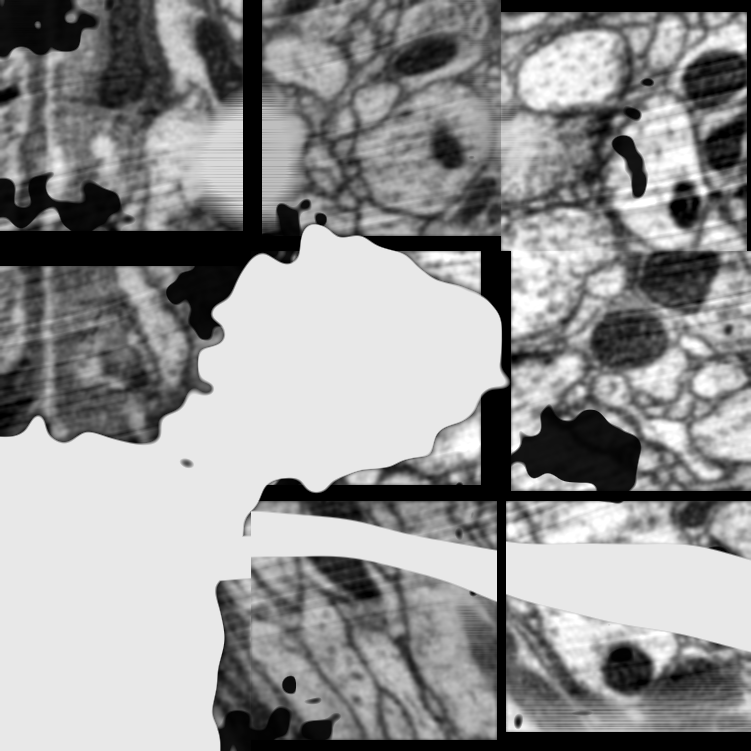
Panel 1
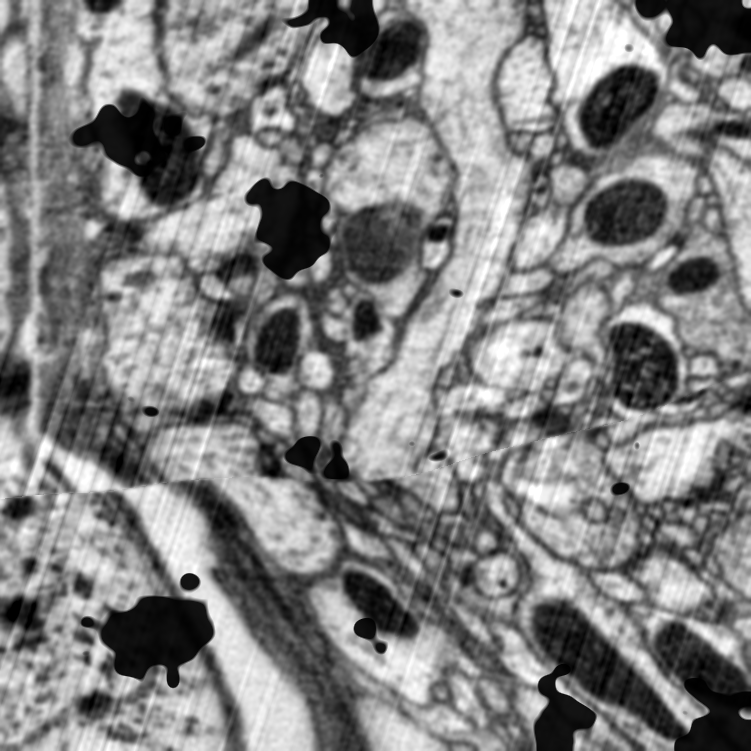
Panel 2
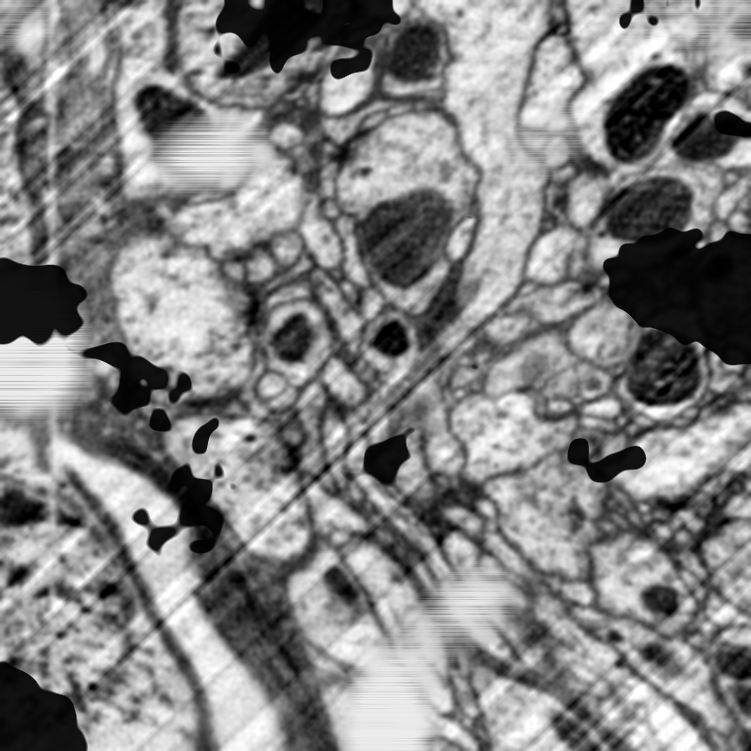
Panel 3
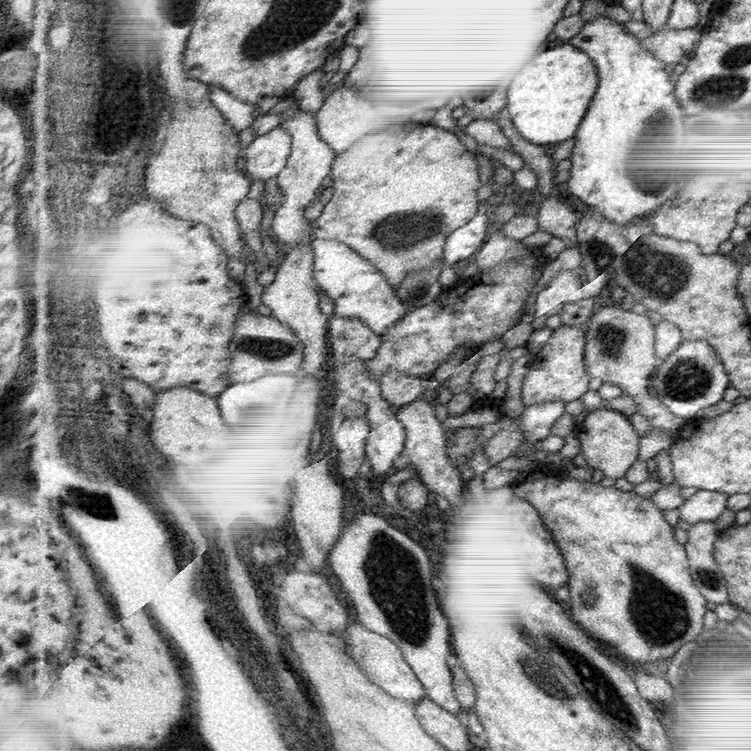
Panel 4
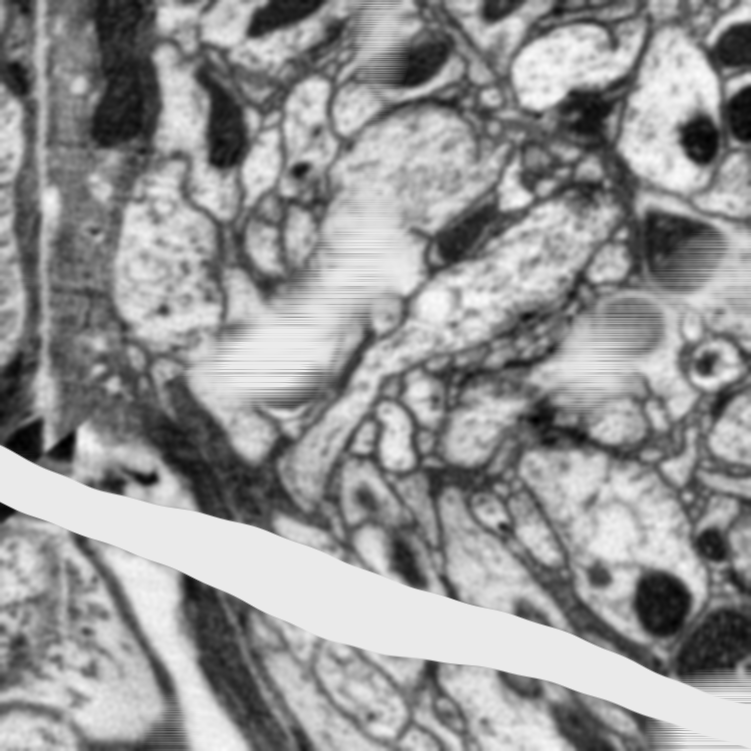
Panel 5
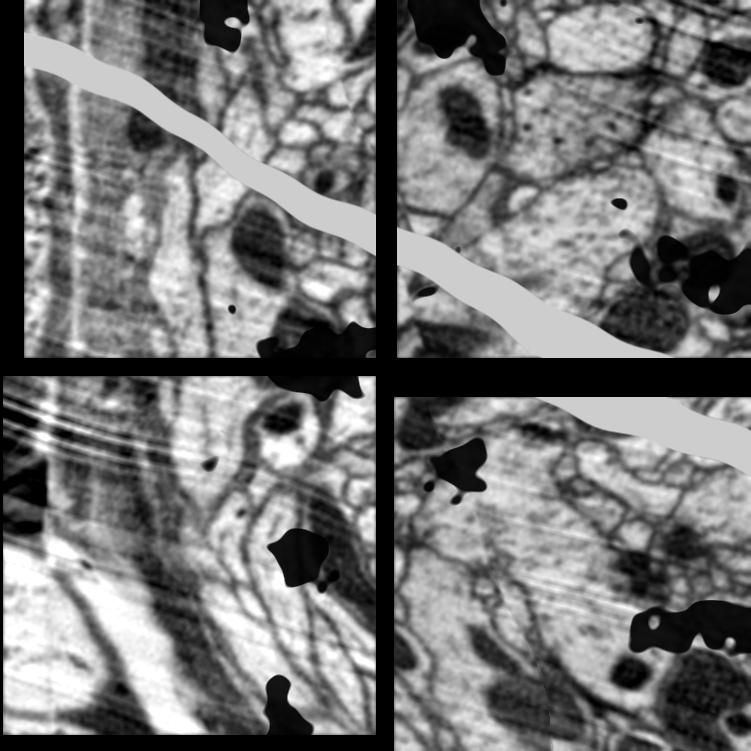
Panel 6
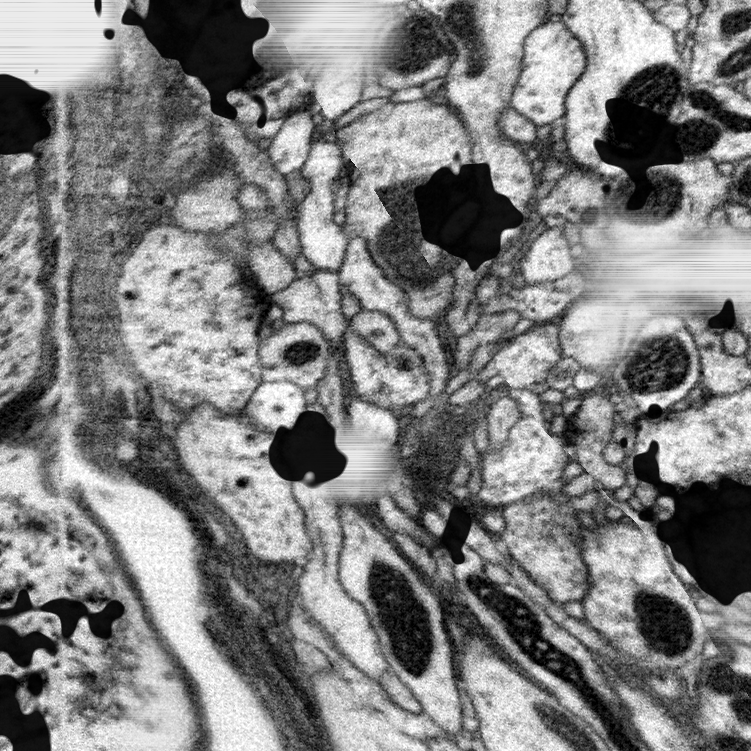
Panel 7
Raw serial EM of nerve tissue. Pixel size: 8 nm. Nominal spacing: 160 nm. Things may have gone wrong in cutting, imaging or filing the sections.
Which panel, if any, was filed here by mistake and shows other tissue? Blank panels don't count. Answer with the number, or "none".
none

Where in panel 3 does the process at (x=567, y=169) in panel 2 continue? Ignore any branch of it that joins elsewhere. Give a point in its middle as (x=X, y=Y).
(x=586, y=194)

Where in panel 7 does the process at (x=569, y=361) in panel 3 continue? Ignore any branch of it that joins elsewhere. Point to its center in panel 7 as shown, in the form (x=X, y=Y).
(x=503, y=416)

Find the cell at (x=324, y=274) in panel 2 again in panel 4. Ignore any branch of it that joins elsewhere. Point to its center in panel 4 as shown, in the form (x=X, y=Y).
(x=313, y=161)

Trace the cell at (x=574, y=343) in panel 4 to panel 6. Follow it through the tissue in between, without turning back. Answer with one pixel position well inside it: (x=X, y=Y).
(x=598, y=610)

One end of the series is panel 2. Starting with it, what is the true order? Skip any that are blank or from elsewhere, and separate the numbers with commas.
2, 3, 7, 4, 5, 1, 6

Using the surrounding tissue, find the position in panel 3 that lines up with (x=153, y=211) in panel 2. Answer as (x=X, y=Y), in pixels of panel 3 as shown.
(x=171, y=208)

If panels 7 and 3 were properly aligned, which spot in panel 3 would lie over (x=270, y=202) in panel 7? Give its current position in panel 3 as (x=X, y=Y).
(x=260, y=189)

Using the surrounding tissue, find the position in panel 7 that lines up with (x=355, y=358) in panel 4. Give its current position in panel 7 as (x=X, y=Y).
(x=376, y=361)

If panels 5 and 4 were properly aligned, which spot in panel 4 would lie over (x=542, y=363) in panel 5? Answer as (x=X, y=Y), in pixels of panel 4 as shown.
(x=529, y=388)

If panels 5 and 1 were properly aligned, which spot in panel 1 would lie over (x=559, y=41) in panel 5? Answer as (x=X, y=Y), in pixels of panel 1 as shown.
(x=564, y=47)

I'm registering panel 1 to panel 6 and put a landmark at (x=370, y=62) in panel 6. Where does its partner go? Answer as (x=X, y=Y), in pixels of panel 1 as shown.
(x=355, y=87)

